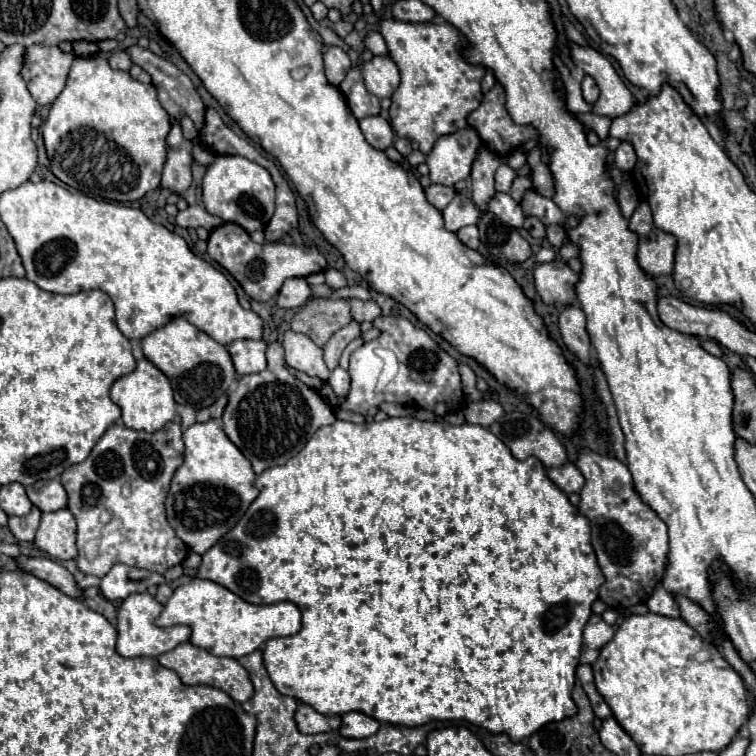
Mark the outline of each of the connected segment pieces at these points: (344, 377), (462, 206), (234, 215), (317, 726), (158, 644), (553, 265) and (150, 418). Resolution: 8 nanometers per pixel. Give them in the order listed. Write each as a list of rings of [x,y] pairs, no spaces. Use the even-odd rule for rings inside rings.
[[[337,366],[337,368],[331,372],[329,384],[331,384],[331,388],[333,388],[333,392],[335,392],[337,396],[345,396],[345,394],[349,392],[351,378],[349,378],[347,370],[343,370],[343,368],[339,368],[339,366]]]
[[[457,192],[455,198],[449,202],[449,206],[441,214],[445,220],[445,228],[449,232],[457,232],[459,228],[469,226],[469,224],[477,224],[477,220],[479,220],[477,208],[473,206],[471,198],[463,192]]]
[[[215,156],[203,178],[203,202],[209,214],[235,222],[249,234],[263,230],[275,210],[275,184],[269,172],[243,156]]]
[[[299,702],[295,712],[295,722],[299,732],[303,734],[319,734],[319,732],[333,732],[339,730],[341,718],[339,716],[325,716],[319,714],[313,706]]]
[[[135,592],[129,594],[117,612],[117,652],[125,658],[135,656],[149,656],[157,658],[159,654],[165,654],[173,650],[175,646],[189,640],[191,630],[187,626],[171,626],[171,628],[159,628],[155,624],[155,618],[161,614],[161,604],[151,596],[149,592]]]
[[[563,260],[537,264],[535,268],[535,286],[545,304],[553,304],[553,306],[575,304],[577,282],[579,282],[579,274],[573,272]]]
[[[145,358],[137,360],[137,366],[131,374],[125,374],[119,380],[115,380],[111,388],[111,400],[121,408],[121,420],[131,430],[157,432],[167,422],[171,422],[177,414],[177,404],[173,400],[173,388],[167,376]]]

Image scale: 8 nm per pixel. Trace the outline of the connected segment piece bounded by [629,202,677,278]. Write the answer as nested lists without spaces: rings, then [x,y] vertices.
[[[645,202],[631,216],[629,230],[637,234],[637,262],[641,270],[651,278],[671,274],[677,240],[653,224],[651,210]]]

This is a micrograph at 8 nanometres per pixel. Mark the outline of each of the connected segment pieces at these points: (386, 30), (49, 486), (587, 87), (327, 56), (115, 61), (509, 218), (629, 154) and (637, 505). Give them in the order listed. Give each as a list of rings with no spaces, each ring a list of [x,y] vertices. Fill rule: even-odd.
[[[383,20],[381,22],[381,36],[387,42],[389,56],[397,64],[401,72],[401,84],[393,94],[393,104],[389,108],[391,116],[391,126],[397,132],[399,138],[407,140],[417,140],[419,150],[423,154],[429,154],[433,144],[445,136],[453,134],[457,130],[463,130],[467,126],[465,118],[469,112],[473,112],[483,98],[481,92],[481,80],[485,76],[485,68],[479,64],[471,64],[465,60],[465,50],[469,46],[469,40],[457,32],[451,24],[447,22],[427,22],[427,24],[411,24],[411,22],[401,22],[401,20]]]
[[[37,480],[27,486],[27,496],[41,512],[55,512],[67,506],[67,492],[59,480]]]
[[[589,76],[583,78],[581,90],[583,90],[583,98],[585,98],[585,102],[589,102],[589,104],[593,104],[593,102],[599,98],[599,88],[597,88],[595,80],[589,78]]]
[[[329,46],[323,54],[323,62],[325,62],[325,76],[333,86],[339,86],[347,74],[347,70],[351,68],[351,60],[349,56],[339,48],[339,46]]]
[[[117,50],[117,52],[111,52],[109,56],[109,64],[117,70],[129,70],[133,66],[131,62],[131,56],[125,52],[125,50]]]
[[[497,192],[493,196],[493,202],[489,202],[489,210],[507,226],[521,230],[523,228],[523,214],[521,214],[521,206],[509,196],[509,194],[501,194]]]
[[[621,142],[619,148],[615,150],[615,166],[625,172],[625,170],[633,170],[635,162],[637,162],[637,156],[633,146],[629,142]]]
[[[581,448],[577,452],[575,466],[585,476],[585,486],[579,492],[581,502],[579,502],[577,510],[583,516],[587,516],[589,522],[591,522],[591,544],[593,544],[593,550],[597,554],[599,568],[605,576],[605,584],[599,590],[599,598],[609,608],[615,608],[615,610],[623,610],[623,608],[629,608],[633,604],[645,602],[653,594],[655,586],[661,582],[663,572],[665,572],[665,558],[667,558],[667,550],[669,550],[669,538],[667,538],[665,522],[661,522],[661,518],[657,518],[657,514],[653,514],[653,510],[649,510],[649,506],[645,506],[645,502],[641,500],[641,496],[637,494],[635,486],[633,486],[631,472],[617,458],[601,456],[597,452]],[[617,484],[621,486],[621,490],[615,490]]]

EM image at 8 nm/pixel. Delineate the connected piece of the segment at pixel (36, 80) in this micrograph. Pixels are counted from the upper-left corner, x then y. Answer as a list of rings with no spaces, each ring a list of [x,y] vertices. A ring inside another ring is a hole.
[[[29,46],[23,66],[23,78],[39,106],[49,106],[61,94],[67,82],[75,54],[61,52],[57,46]]]

